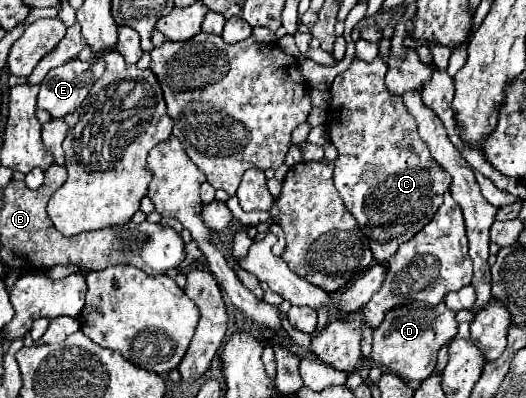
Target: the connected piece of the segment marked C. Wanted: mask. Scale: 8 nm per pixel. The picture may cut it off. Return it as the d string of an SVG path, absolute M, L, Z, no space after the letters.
M355 59L349 69L335 77L331 85L331 105L327 115L327 131L331 143L337 147L339 157L335 161L335 187L345 207L353 213L363 235L369 239L375 261L383 263L395 255L397 247L419 233L435 215L443 203L443 193L451 185L451 175L445 173L429 155L425 141L417 133L417 123L407 111L401 97L389 95L385 87L387 63L373 59L371 63Z

